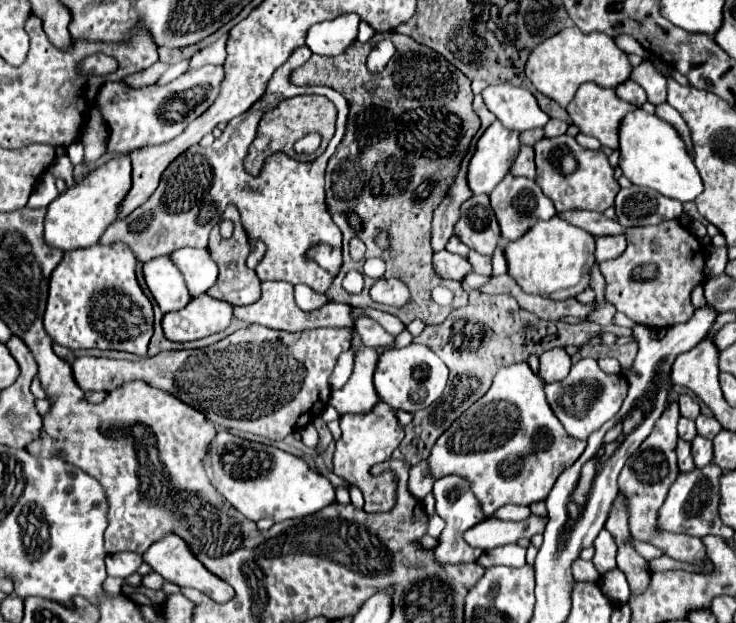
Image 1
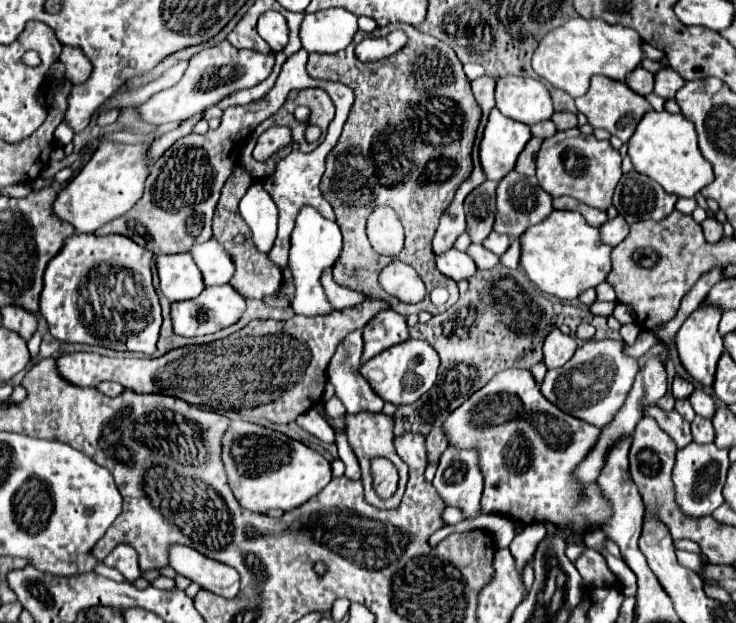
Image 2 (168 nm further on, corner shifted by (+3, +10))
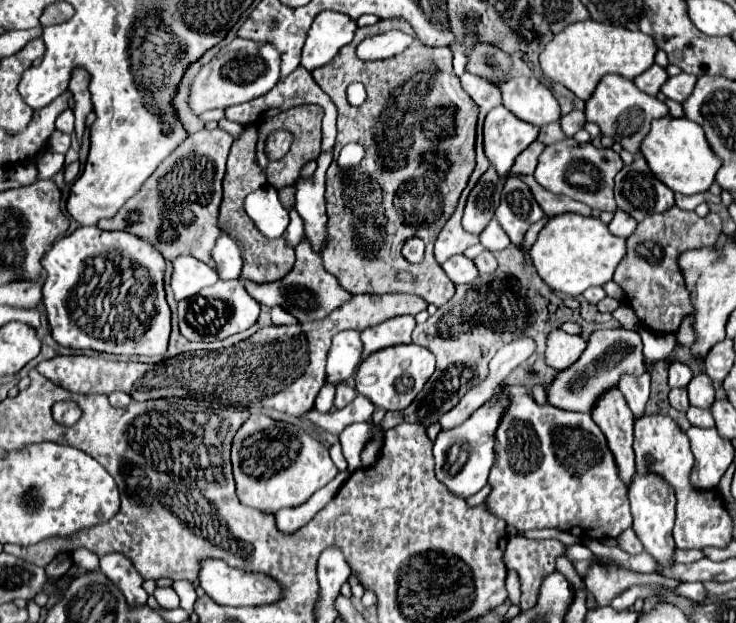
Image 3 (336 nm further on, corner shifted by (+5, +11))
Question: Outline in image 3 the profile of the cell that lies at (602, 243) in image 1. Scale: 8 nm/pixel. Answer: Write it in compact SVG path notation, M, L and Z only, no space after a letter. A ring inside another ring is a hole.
M621 209L615 211L615 217L609 223L609 231L613 235L617 235L617 237L629 237L635 231L635 227L637 227L637 221L631 215L627 215L625 211L621 211Z

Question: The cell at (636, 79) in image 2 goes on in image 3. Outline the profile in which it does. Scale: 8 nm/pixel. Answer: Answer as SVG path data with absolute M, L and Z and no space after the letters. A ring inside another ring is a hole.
M653 65L653 67L649 67L645 73L641 73L639 77L635 77L633 81L635 81L635 85L637 85L641 91L645 91L645 93L649 93L649 95L657 95L659 89L661 89L661 85L663 85L667 79L669 79L667 71L665 71L663 67L659 67L659 65Z

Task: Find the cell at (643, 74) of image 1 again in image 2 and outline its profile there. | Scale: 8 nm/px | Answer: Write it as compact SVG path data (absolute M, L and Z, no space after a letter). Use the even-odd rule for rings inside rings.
M661 68L659 72L655 72L655 88L653 92L661 98L673 98L675 90L679 90L679 86L683 86L683 78L671 70L671 68Z

